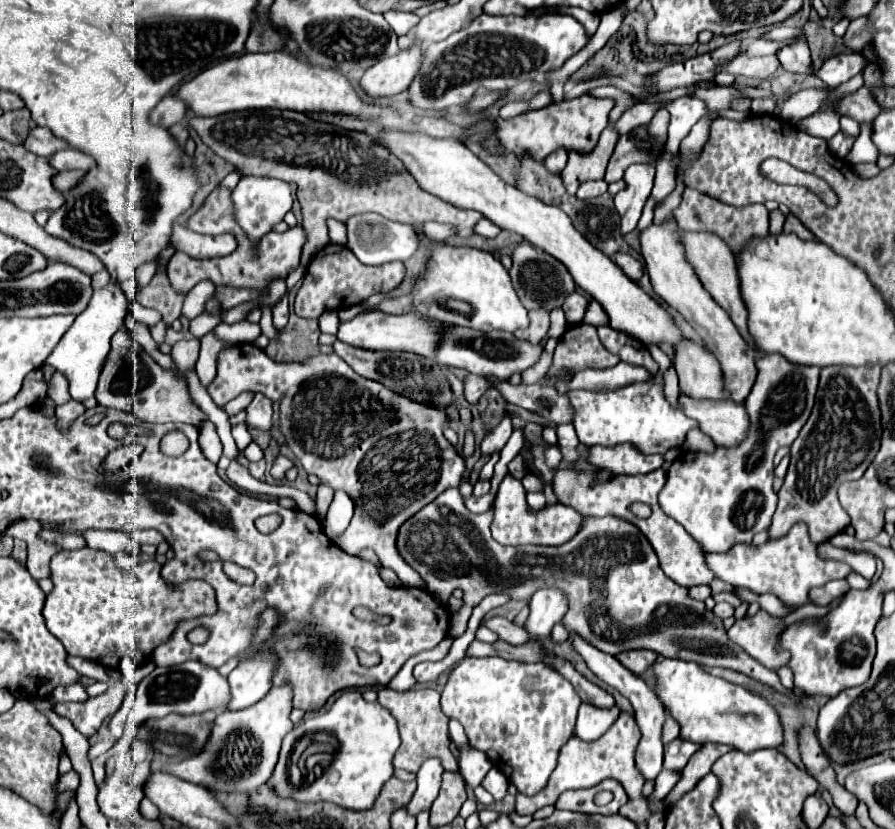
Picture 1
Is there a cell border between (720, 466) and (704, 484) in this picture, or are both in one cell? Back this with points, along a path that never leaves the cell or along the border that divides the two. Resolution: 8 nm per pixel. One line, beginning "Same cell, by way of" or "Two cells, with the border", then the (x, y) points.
Same cell, by way of (711, 476)

